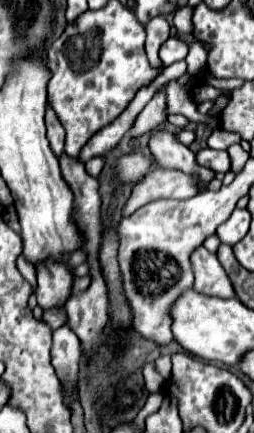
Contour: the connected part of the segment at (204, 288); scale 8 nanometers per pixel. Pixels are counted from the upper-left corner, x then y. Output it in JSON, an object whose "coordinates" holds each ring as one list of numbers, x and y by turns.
{"coordinates":[[205,246,193,250,193,276,195,276,193,288,201,294,219,296,219,298,235,296,229,276,225,274,217,256,211,254]]}

